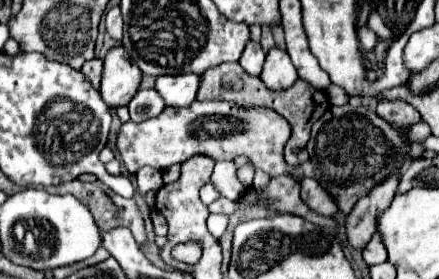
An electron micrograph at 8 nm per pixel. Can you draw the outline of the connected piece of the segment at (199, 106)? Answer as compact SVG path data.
M195 100L187 108L165 108L159 116L149 118L141 124L135 124L131 120L125 122L117 136L117 150L121 152L123 164L131 174L135 174L141 166L153 166L157 170L165 170L171 164L181 164L195 154L207 154L213 160L231 160L235 156L247 156L255 168L267 172L269 176L287 174L287 176L293 176L295 180L303 180L301 166L289 166L283 160L283 148L290 136L290 124L287 124L287 120L283 116L279 116L275 110L259 108L259 106L245 108L245 106L237 106L233 102L225 102L225 100L205 100L205 102Z

